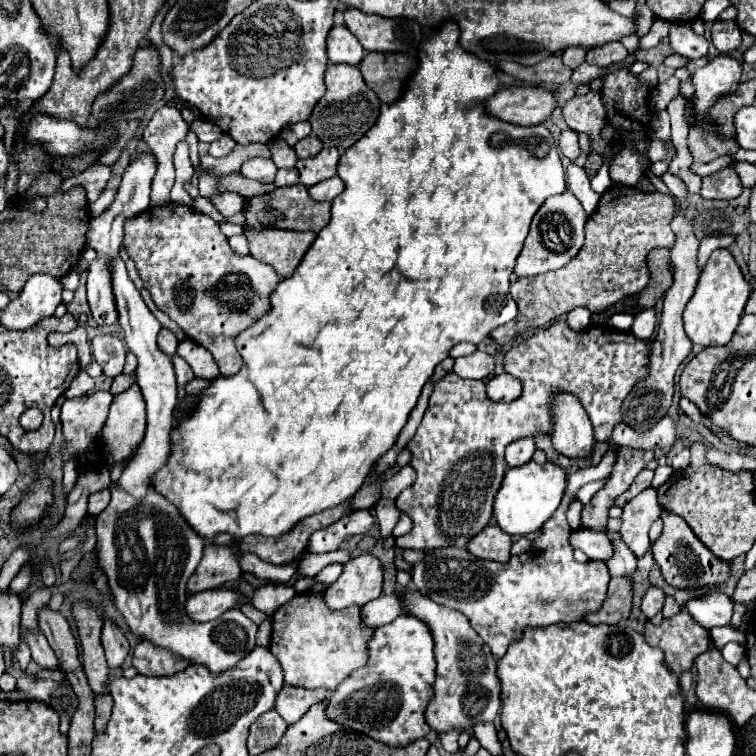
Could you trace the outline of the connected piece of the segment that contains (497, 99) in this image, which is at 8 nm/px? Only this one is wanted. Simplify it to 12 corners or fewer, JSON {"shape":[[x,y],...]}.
{"shape":[[504,88],[486,114],[516,126],[542,124],[556,108],[542,88]]}

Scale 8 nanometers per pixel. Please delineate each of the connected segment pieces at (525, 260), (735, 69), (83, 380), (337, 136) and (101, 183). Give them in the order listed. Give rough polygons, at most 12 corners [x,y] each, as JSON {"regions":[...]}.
{"regions":[[[570,190],[536,212],[516,276],[566,266],[584,246],[586,216]],[[716,56],[692,74],[698,116],[736,92],[742,64]],[[84,372],[66,390],[66,398],[88,394],[94,380]],[[328,64],[308,122],[346,150],[378,120],[380,100],[358,66]],[[90,166],[60,184],[60,192],[74,186],[86,190],[94,202],[110,180],[110,166]]]}

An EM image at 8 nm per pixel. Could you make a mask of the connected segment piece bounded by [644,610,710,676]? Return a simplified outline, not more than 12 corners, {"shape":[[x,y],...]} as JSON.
{"shape":[[686,610],[648,620],[644,638],[676,676],[710,646],[710,632]]}

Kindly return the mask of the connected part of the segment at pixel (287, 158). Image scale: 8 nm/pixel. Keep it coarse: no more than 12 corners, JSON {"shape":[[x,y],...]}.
{"shape":[[282,138],[272,140],[272,162],[278,168],[294,168],[296,152]]}

